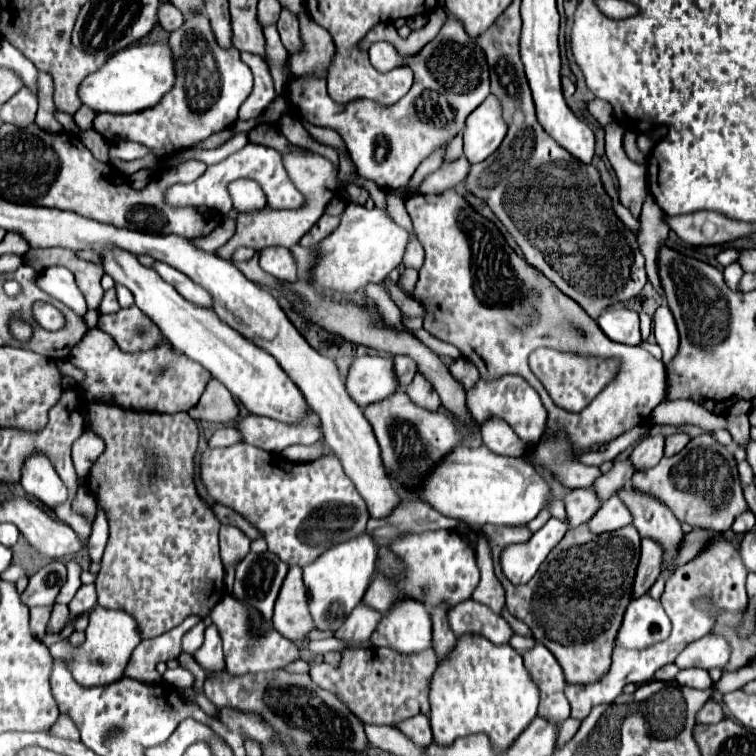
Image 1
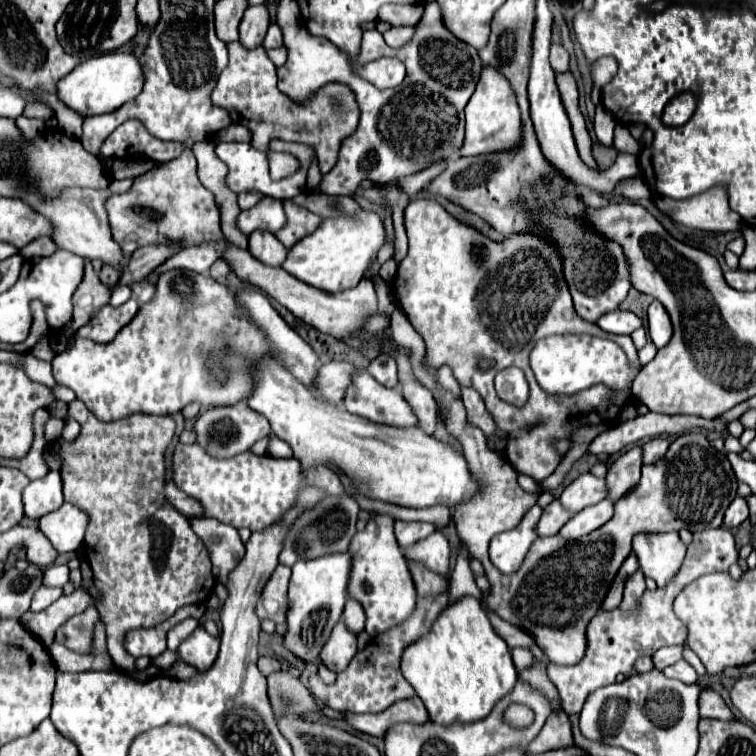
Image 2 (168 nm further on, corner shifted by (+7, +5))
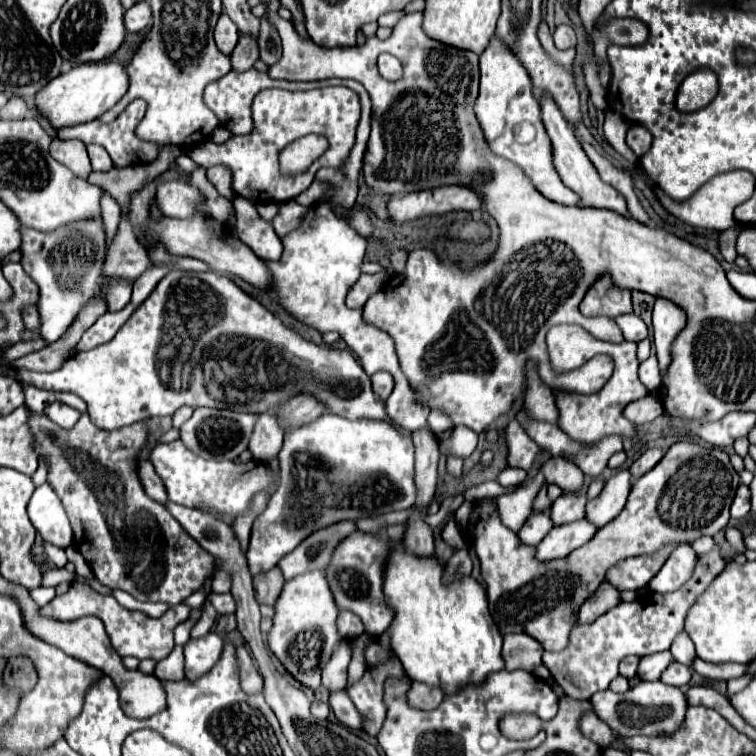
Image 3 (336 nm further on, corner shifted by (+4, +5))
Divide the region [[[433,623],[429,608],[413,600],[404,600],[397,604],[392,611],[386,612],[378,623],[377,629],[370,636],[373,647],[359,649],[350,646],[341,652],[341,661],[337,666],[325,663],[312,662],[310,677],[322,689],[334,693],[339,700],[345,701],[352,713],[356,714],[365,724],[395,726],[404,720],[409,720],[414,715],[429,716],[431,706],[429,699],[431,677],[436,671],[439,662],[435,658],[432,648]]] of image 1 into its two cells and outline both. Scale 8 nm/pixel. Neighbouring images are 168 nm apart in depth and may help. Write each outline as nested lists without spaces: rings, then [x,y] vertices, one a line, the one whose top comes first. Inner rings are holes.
[[[404,600],[386,612],[370,636],[373,646],[394,649],[413,656],[432,648],[433,623],[429,608],[413,600]]]
[[[350,646],[341,652],[341,661],[337,666],[325,663],[323,659],[319,663],[312,662],[310,677],[317,682],[322,689],[327,689],[334,693],[339,700],[345,701],[352,713],[356,714],[365,724],[395,726],[404,720],[409,720],[414,715],[423,714],[429,716],[431,706],[429,699],[431,677],[436,671],[439,662],[435,658],[433,648],[413,654],[413,656],[403,656],[403,653],[394,652],[394,649],[387,647],[370,647],[370,649],[359,649]]]

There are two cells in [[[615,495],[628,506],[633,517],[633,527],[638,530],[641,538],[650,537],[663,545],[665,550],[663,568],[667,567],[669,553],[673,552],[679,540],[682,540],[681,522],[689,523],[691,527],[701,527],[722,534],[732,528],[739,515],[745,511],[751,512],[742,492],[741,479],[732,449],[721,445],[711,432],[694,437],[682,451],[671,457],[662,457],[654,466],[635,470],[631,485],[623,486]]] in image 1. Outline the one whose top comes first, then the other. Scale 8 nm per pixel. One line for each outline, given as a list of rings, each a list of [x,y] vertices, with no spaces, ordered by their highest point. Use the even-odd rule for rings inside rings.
[[[711,432],[694,437],[682,451],[671,457],[662,457],[660,462],[654,466],[648,469],[635,470],[631,485],[634,486],[634,489],[654,494],[654,497],[660,499],[675,513],[680,522],[689,523],[691,527],[701,527],[721,534],[732,528],[739,515],[745,511],[751,512],[742,492],[741,479],[739,479],[737,462],[732,449],[721,445]]]
[[[632,485],[623,486],[615,495],[628,506],[633,517],[633,527],[638,530],[641,538],[650,537],[663,545],[663,568],[666,568],[669,553],[673,552],[683,536],[681,522],[675,513],[654,494],[634,489]]]

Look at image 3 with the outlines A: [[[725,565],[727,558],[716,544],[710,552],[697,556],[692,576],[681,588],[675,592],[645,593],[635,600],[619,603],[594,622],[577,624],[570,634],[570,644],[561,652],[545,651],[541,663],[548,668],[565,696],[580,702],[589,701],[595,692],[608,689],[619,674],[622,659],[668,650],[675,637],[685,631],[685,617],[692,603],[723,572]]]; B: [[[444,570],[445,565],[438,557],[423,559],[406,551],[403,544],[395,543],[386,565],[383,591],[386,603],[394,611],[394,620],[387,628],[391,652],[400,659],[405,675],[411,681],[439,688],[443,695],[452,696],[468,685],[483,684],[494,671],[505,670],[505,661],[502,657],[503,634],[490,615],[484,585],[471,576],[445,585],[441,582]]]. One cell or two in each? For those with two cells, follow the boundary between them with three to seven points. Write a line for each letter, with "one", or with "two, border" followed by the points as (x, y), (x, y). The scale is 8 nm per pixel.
A: one
B: one

